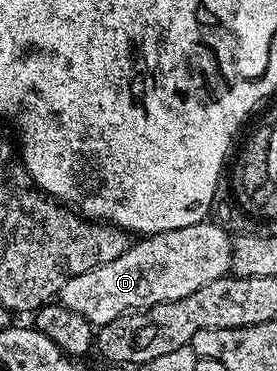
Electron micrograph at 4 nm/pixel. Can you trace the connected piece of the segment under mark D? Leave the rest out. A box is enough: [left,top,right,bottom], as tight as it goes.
[60,220,234,328]

